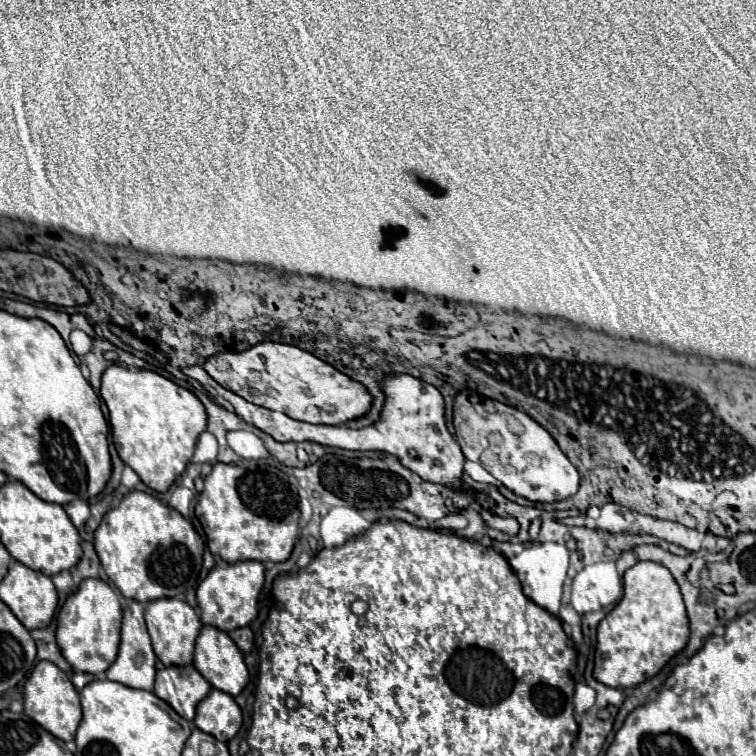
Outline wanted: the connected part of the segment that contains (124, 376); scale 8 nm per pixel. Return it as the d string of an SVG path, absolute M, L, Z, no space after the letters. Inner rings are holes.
M111 365L103 373L101 397L109 409L115 449L141 481L157 493L165 493L187 469L199 433L207 429L203 403L187 389L153 371L129 371Z

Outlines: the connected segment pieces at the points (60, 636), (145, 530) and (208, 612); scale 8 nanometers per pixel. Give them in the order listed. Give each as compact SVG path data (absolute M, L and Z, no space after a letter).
M83 579L79 589L65 601L57 617L57 643L75 673L97 675L105 671L119 653L121 633L119 593L101 579Z
M131 491L117 509L109 509L99 529L95 531L95 551L107 577L127 597L139 603L163 597L175 597L191 577L195 577L193 555L187 545L187 535L199 541L193 525L179 511L163 505L149 493Z
M243 561L225 567L213 567L197 587L197 605L201 609L201 623L217 627L225 633L247 627L259 615L259 593L265 583L265 569L259 561Z

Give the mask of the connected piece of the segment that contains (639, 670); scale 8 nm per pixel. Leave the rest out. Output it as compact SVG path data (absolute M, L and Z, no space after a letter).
M639 561L627 569L623 581L623 599L597 627L593 677L615 689L633 689L655 677L687 645L689 619L679 587L665 567L653 561Z

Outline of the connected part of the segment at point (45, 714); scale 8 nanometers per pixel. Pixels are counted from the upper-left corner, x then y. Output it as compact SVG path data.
M39 661L33 673L29 675L23 691L23 703L25 703L25 713L39 723L43 729L47 729L51 735L55 735L61 741L73 741L75 731L81 723L81 703L79 703L79 693L71 683L71 677L61 671L57 665L51 661Z

